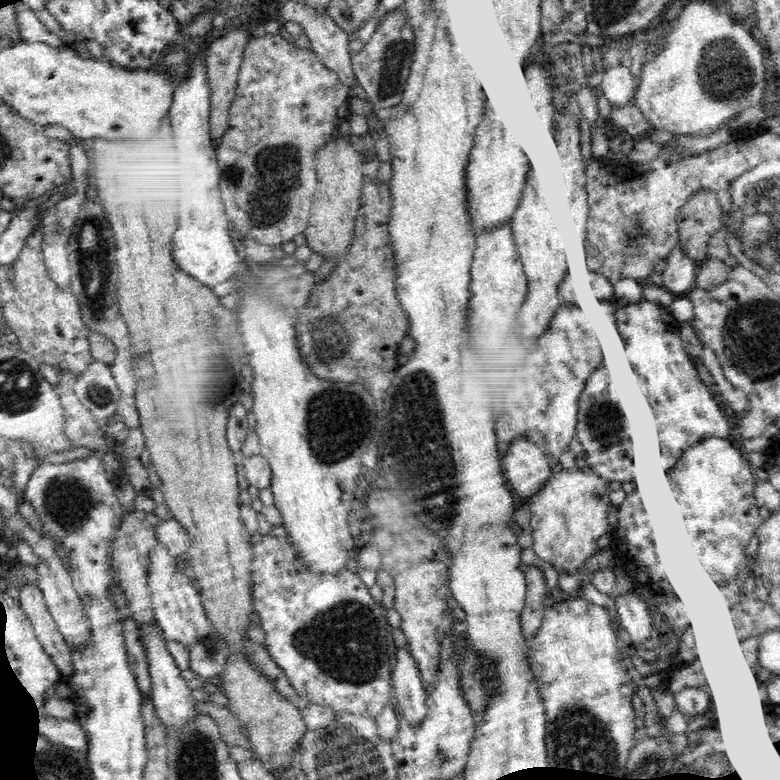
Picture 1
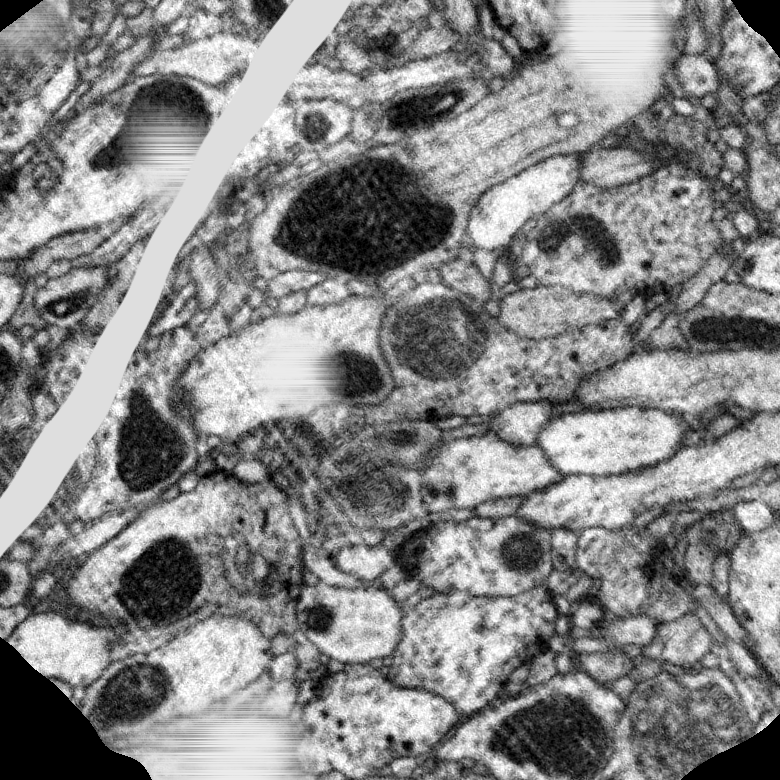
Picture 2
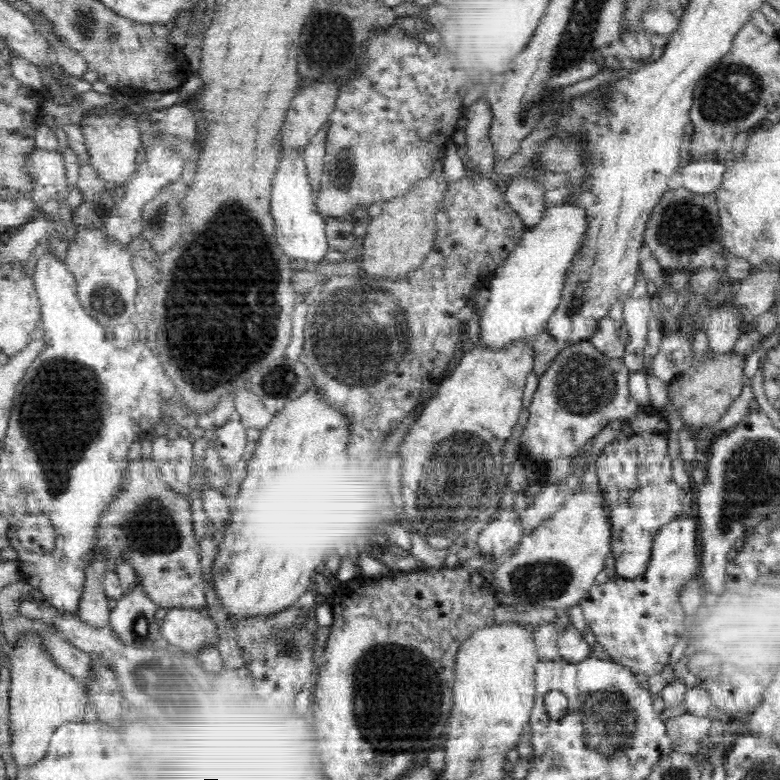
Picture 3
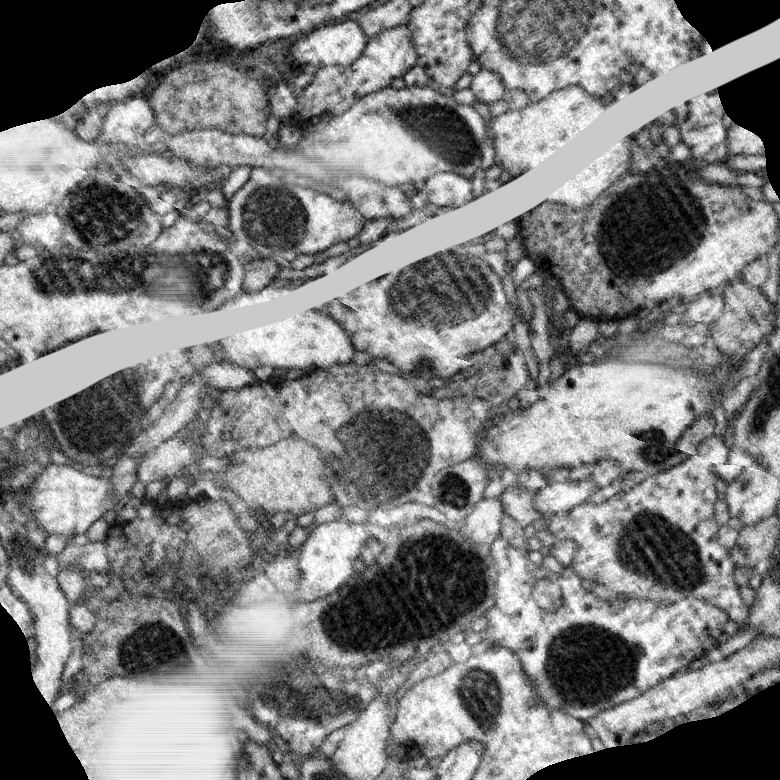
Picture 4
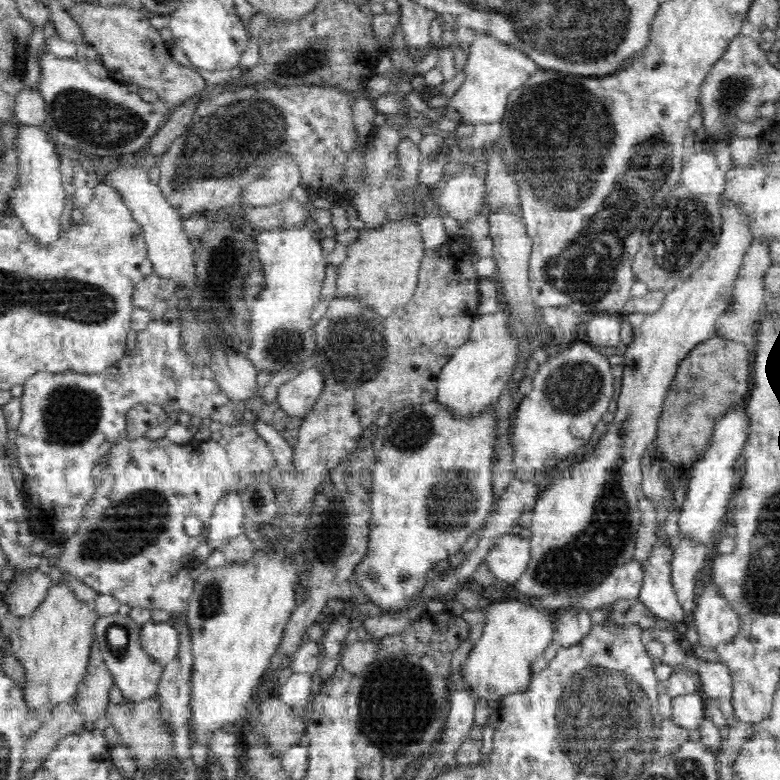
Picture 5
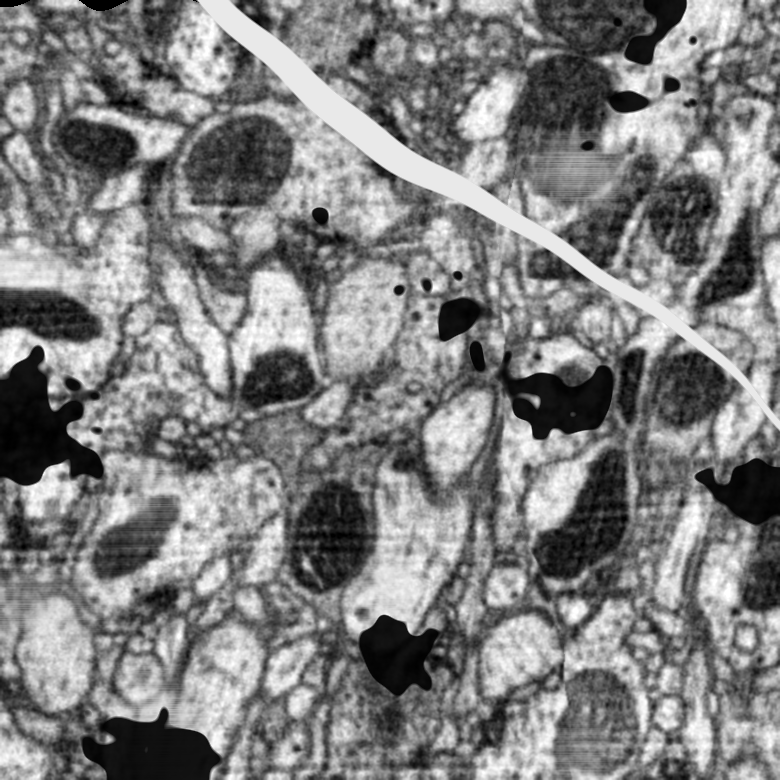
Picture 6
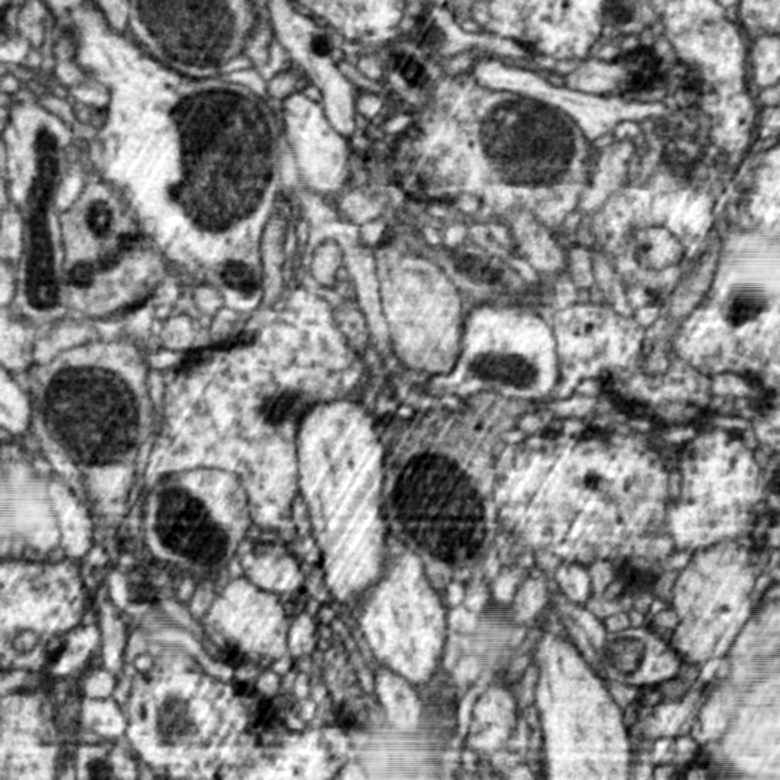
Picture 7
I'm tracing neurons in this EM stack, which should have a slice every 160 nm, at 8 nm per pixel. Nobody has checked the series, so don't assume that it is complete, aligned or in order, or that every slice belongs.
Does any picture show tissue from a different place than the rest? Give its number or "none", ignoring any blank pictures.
none

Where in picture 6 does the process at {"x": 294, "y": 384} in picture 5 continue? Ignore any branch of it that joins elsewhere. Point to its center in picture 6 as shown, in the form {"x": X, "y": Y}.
{"x": 324, "y": 412}

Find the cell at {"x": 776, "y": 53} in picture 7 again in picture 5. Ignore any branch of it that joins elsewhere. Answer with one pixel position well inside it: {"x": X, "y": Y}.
{"x": 31, "y": 110}

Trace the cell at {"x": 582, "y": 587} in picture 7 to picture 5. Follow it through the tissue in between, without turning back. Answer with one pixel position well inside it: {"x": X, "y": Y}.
{"x": 227, "y": 522}

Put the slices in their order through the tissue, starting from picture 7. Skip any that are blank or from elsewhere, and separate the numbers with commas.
7, 6, 5, 4, 3, 2, 1

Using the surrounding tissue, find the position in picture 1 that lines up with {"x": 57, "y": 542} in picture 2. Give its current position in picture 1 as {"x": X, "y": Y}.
{"x": 410, "y": 768}

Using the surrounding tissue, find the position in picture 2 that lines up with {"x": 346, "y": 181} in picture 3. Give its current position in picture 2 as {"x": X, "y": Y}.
{"x": 550, "y": 242}

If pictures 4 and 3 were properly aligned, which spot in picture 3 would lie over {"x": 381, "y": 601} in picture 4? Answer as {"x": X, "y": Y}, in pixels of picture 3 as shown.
{"x": 233, "y": 267}

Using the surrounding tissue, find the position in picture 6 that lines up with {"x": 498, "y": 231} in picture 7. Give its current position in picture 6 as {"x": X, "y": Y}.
{"x": 274, "y": 255}

